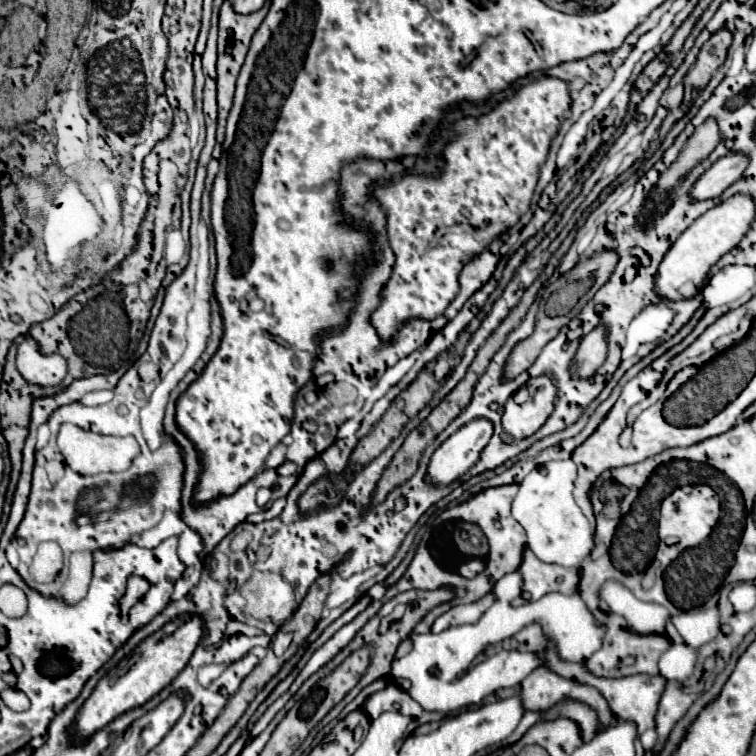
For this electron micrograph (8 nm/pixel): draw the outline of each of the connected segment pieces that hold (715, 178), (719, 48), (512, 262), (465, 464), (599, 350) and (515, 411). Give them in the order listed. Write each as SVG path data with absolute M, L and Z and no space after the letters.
M730 153L722 159L718 159L692 185L690 197L694 201L706 201L706 199L720 197L734 181L738 181L738 177L744 173L746 165L748 165L748 157L742 153Z
M728 29L714 33L714 37L710 37L710 41L706 41L704 47L700 49L694 67L686 73L684 85L690 85L694 89L704 89L714 71L724 63L730 43L732 43L732 33Z
M522 246L518 252L514 253L509 260L508 263L503 271L502 278L500 279L497 288L490 294L488 297L484 307L482 308L483 314L488 314L491 310L492 305L500 297L500 295L503 293L506 285L510 282L512 279L515 270L519 267L520 262L523 261L524 257L526 255L526 248L525 246Z
M474 419L450 435L432 455L428 463L428 483L434 487L450 485L460 479L486 447L492 425L486 419Z
M594 329L582 337L570 365L570 375L576 379L590 379L602 361L606 361L606 329Z
M544 375L530 379L526 383L526 391L530 393L530 399L526 403L518 405L512 397L506 401L502 415L502 439L526 439L532 433L536 433L550 417L556 397L556 387L552 379Z

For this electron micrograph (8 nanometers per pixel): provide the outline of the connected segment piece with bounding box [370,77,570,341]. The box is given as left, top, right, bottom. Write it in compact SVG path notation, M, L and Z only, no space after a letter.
M542 77L530 85L524 85L514 97L502 101L486 115L486 121L484 117L480 121L474 117L458 121L454 125L456 137L444 149L446 167L442 177L432 179L424 175L402 175L382 187L372 189L372 195L388 213L388 239L396 253L394 273L382 293L384 299L370 317L384 341L390 341L406 319L438 317L458 293L458 273L462 265L472 259L472 255L478 255L494 237L512 227L520 215L528 211L540 165L546 161L550 141L558 133L568 107L568 85L552 77Z

